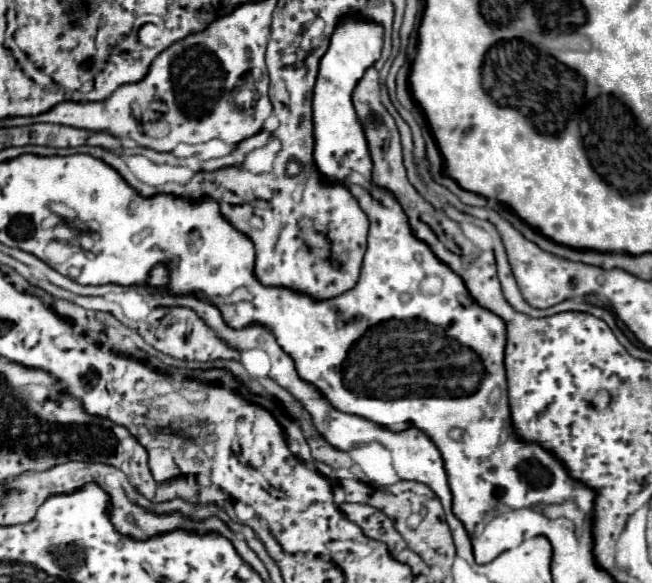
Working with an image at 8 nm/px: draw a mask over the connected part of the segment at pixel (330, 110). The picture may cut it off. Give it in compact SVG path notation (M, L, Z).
M347 17L337 25L329 51L321 59L321 73L317 75L317 85L313 89L313 159L321 179L327 183L347 185L347 177L353 171L361 173L363 177L371 177L371 155L351 103L351 93L367 67L371 67L381 57L381 47L381 25L357 17Z

